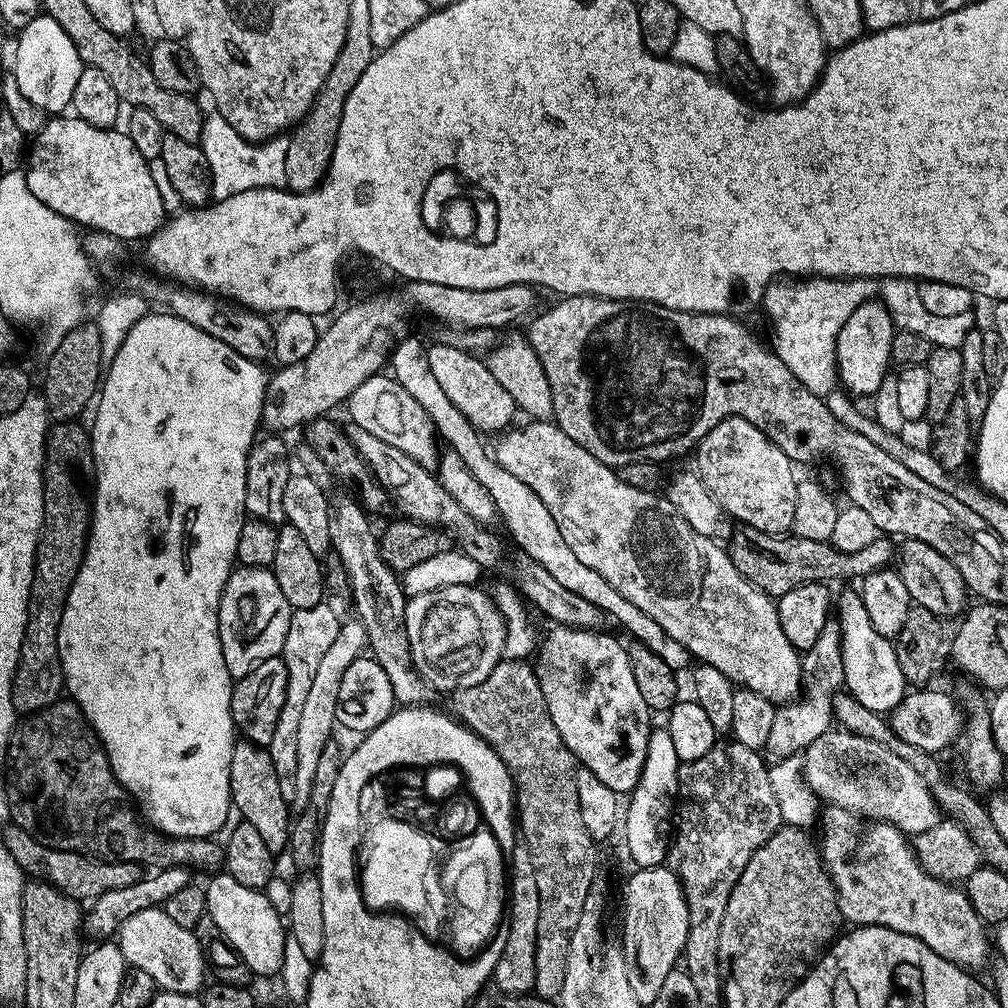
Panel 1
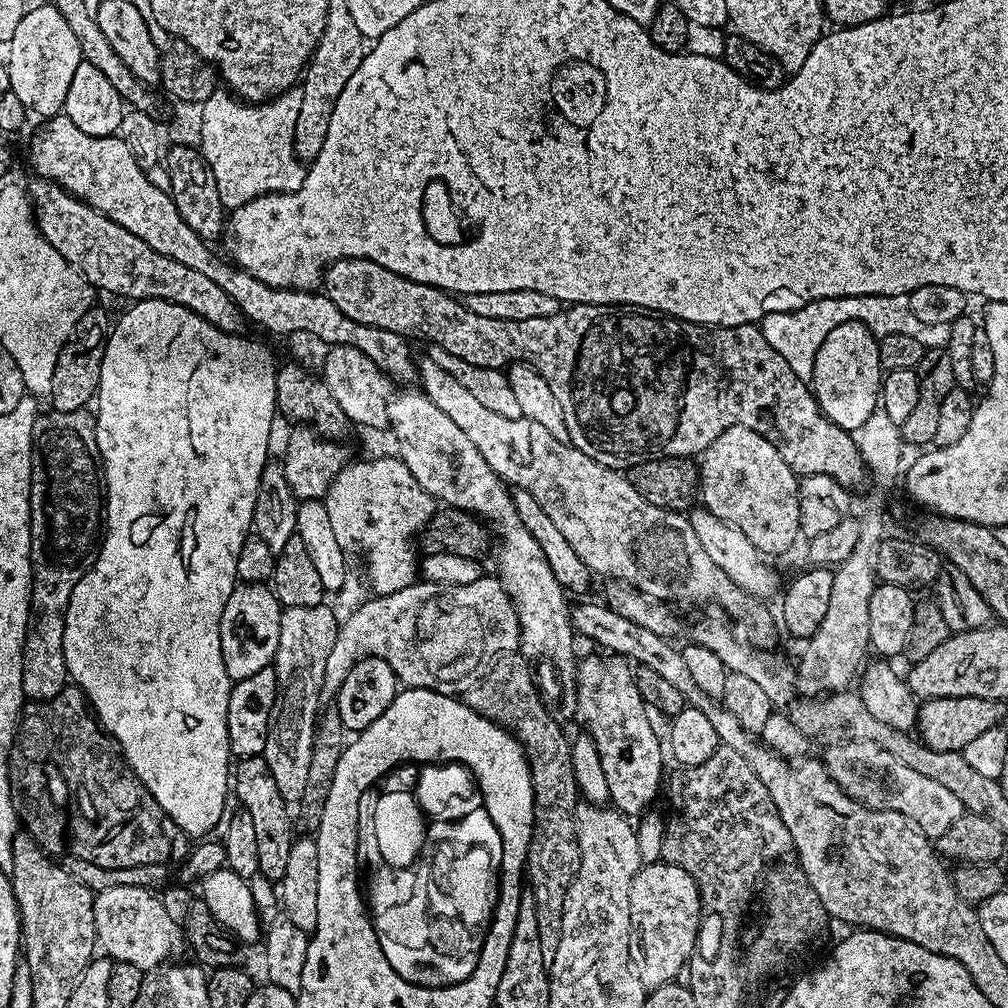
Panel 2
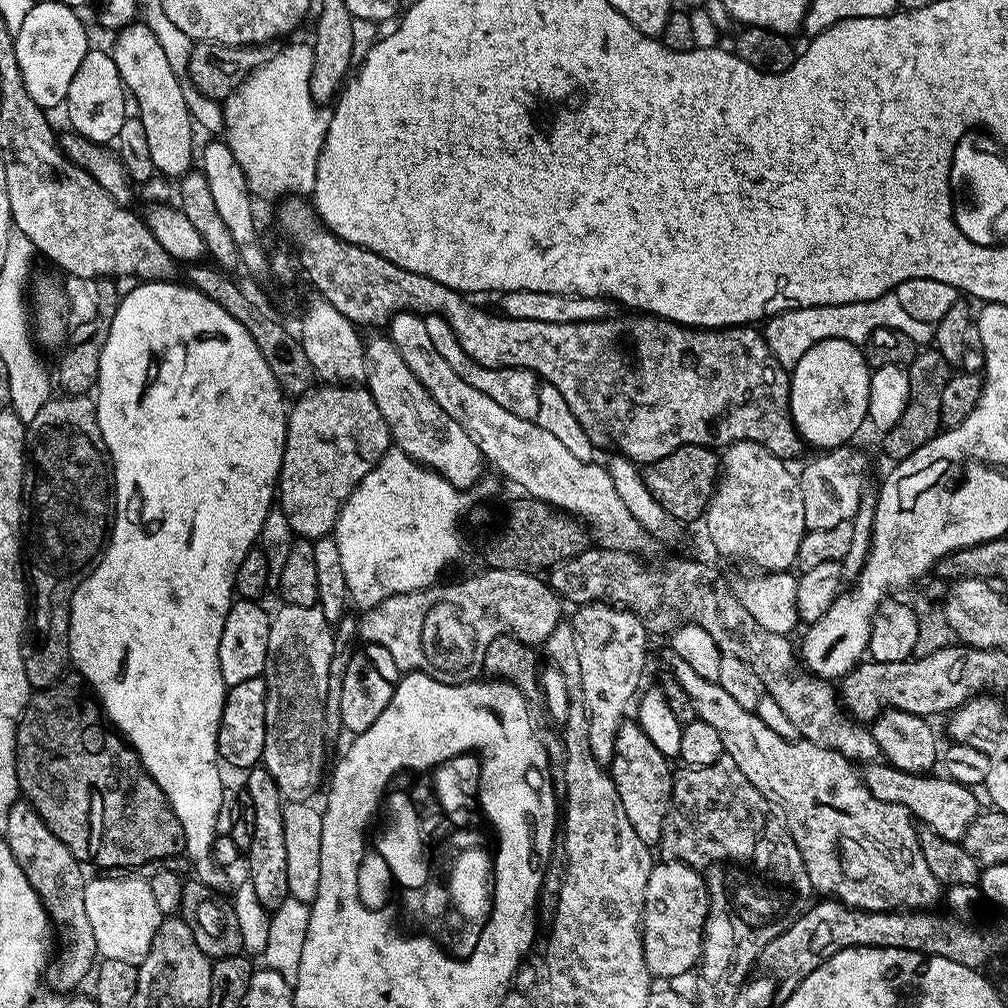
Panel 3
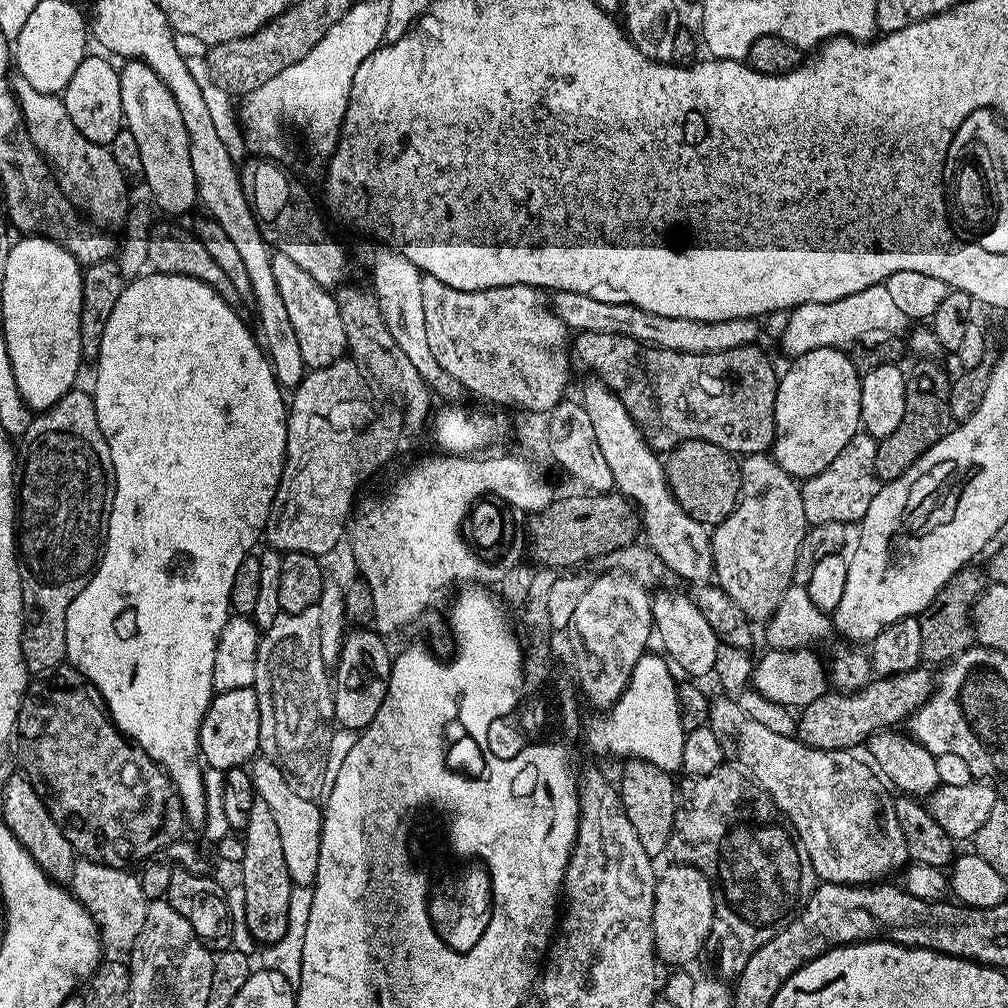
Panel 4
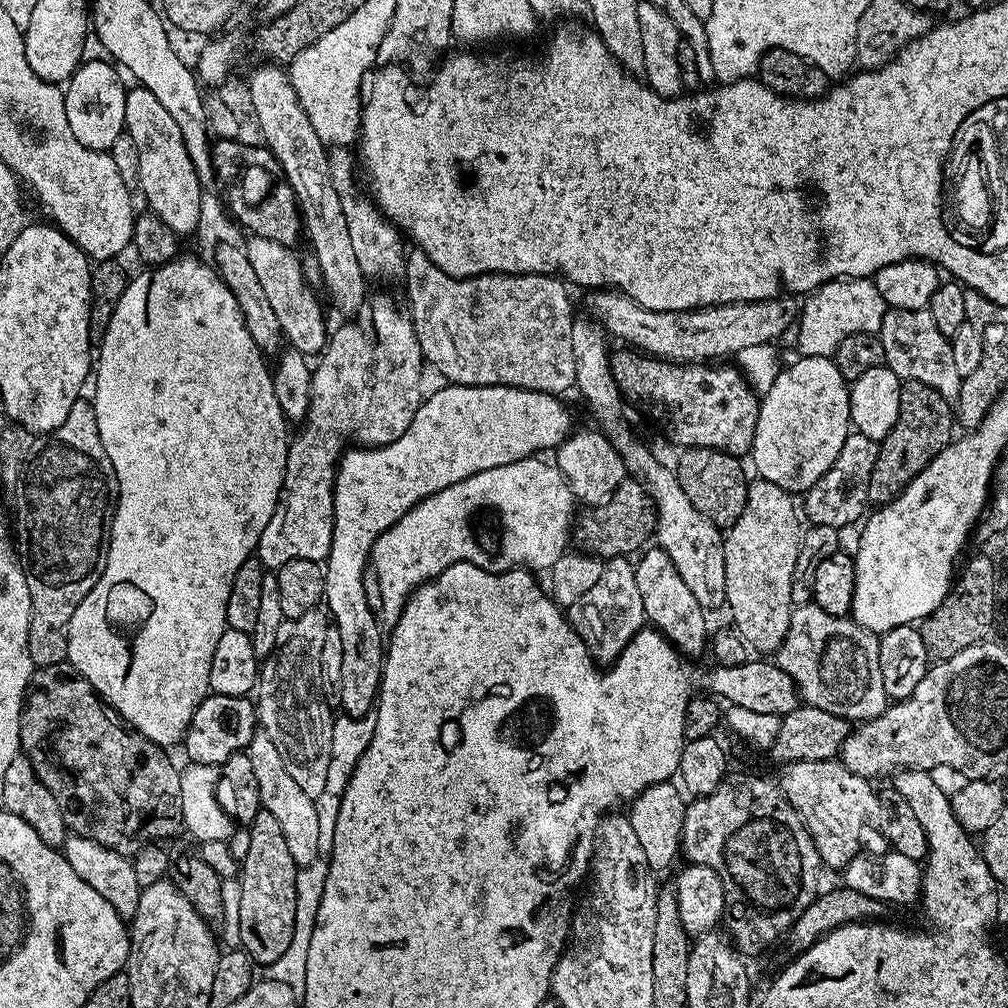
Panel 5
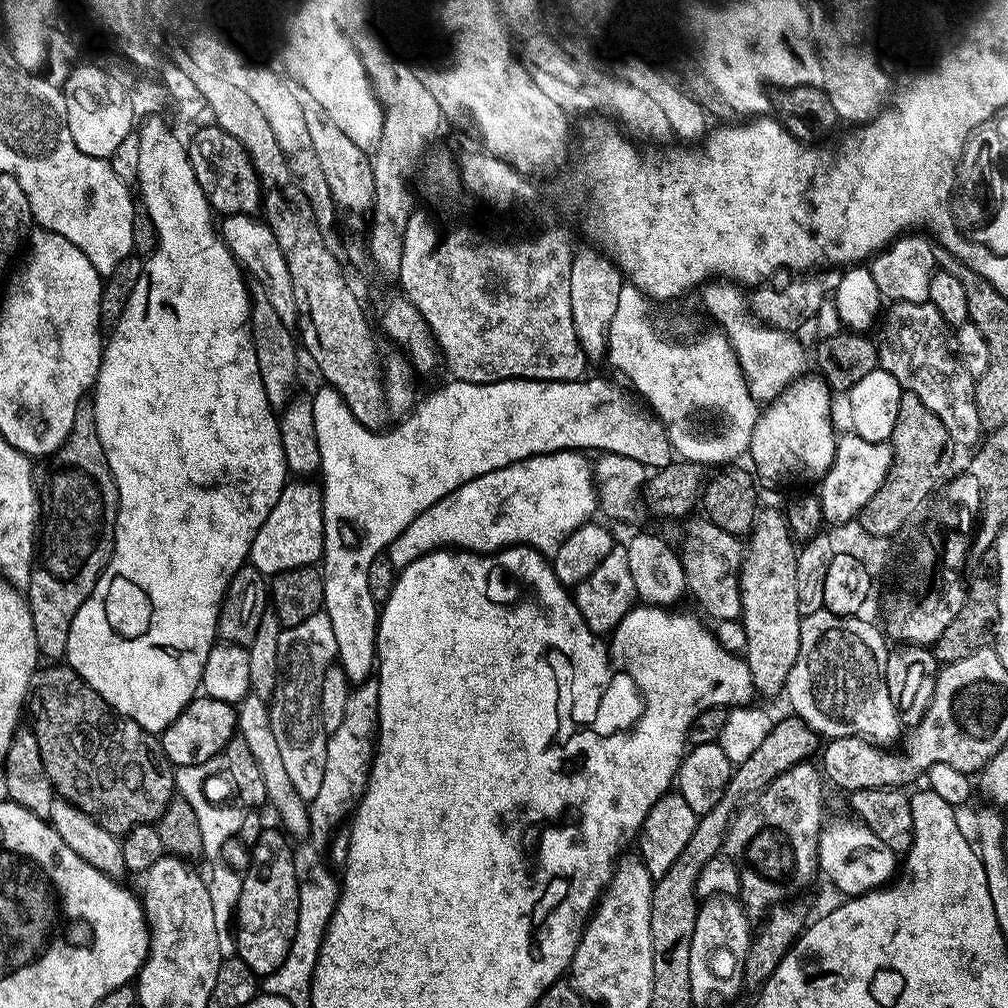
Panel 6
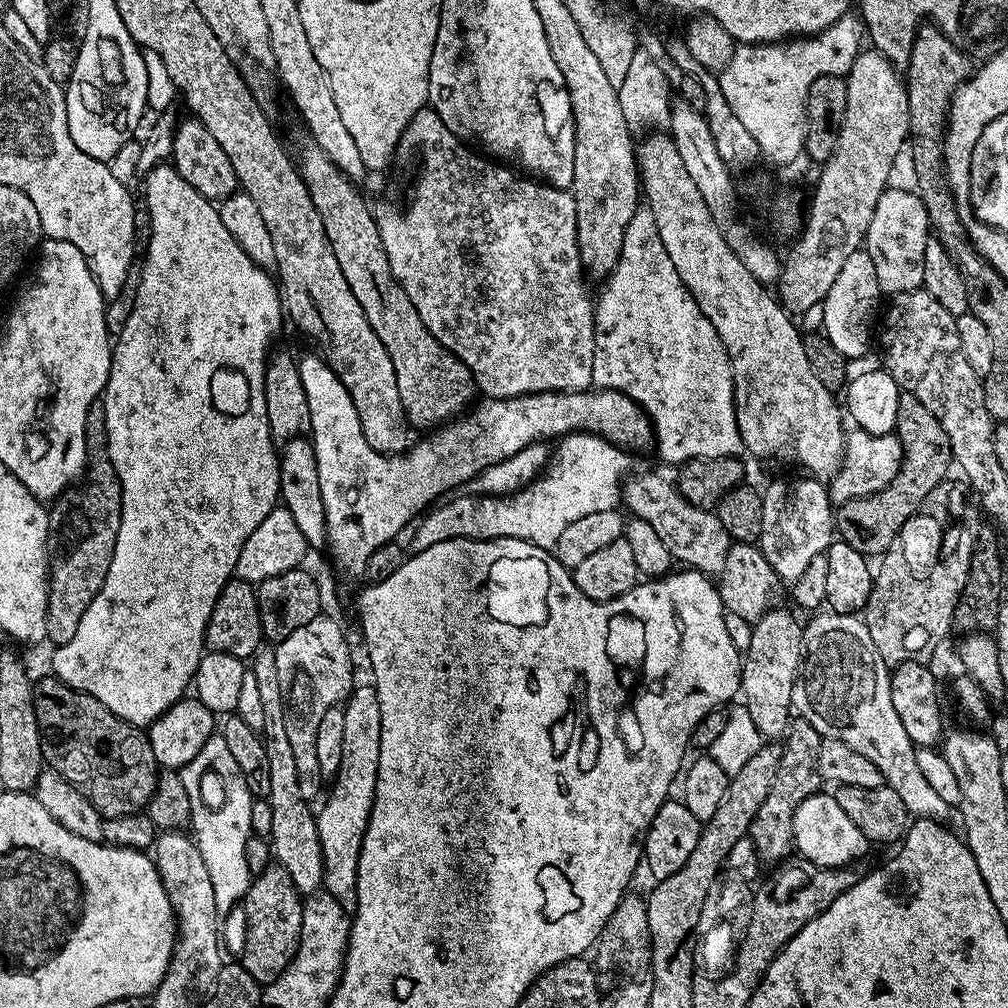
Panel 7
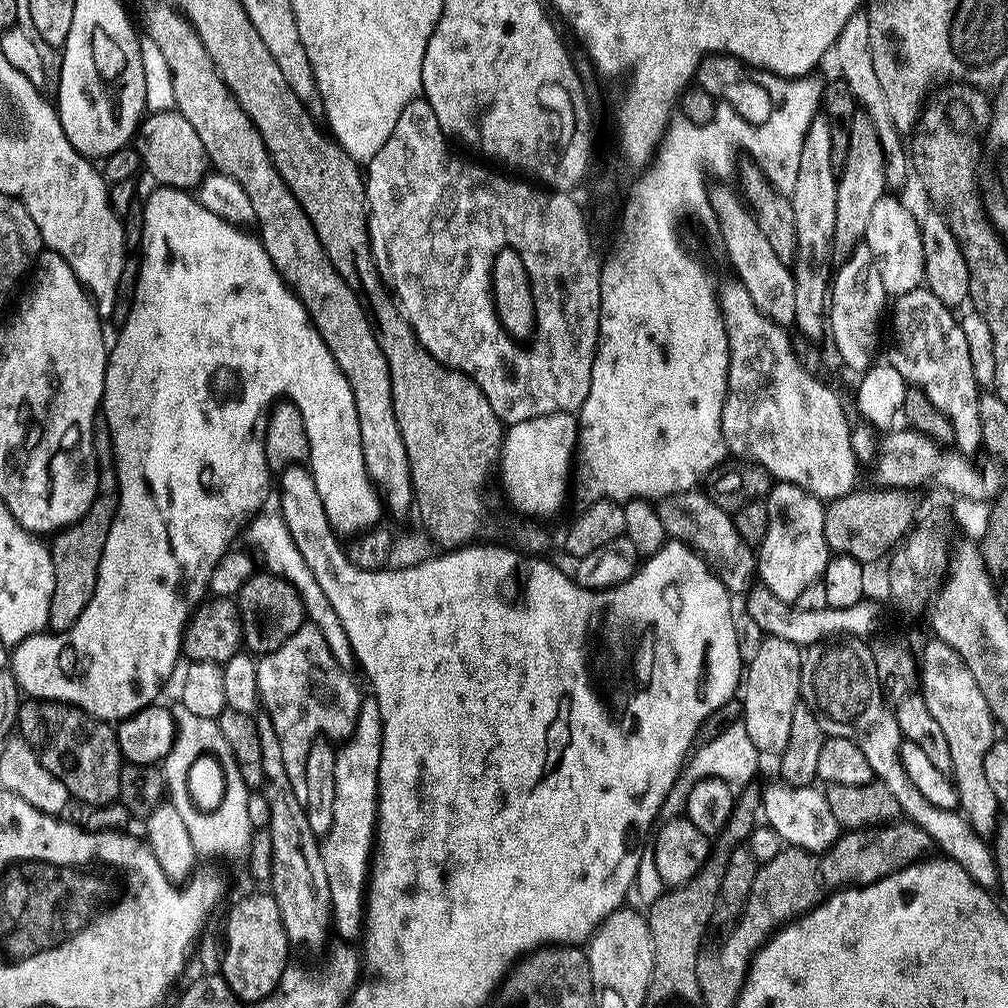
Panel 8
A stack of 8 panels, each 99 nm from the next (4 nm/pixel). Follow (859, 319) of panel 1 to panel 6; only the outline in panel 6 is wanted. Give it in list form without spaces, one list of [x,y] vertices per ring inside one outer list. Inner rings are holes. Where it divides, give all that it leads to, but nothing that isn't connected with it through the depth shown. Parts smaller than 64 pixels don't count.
[[[805,374],[799,380],[788,384],[765,407],[768,409],[765,412],[763,409],[757,415],[754,434],[750,438],[747,451],[747,455],[752,456],[751,467],[757,481],[765,480],[768,484],[792,484],[795,480],[816,482],[823,477],[828,467],[832,465],[838,439],[838,432],[832,429],[832,399],[833,393],[824,379],[816,374]]]

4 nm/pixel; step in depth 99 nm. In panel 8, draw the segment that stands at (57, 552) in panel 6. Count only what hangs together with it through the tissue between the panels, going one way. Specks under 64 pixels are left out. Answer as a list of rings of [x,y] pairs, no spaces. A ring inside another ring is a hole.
[[[107,426],[97,427],[96,454],[98,464],[103,469],[100,486],[104,493],[97,496],[92,509],[71,528],[55,537],[54,559],[56,574],[62,578],[62,598],[58,598],[56,610],[56,632],[67,634],[78,630],[84,619],[90,614],[94,602],[98,602],[98,594],[102,594],[102,578],[100,577],[100,563],[102,554],[106,550],[106,538],[110,534],[110,526],[116,517],[118,503],[116,470],[113,467],[112,435]],[[108,468],[108,469],[104,469]],[[108,492],[108,493],[107,493]]]

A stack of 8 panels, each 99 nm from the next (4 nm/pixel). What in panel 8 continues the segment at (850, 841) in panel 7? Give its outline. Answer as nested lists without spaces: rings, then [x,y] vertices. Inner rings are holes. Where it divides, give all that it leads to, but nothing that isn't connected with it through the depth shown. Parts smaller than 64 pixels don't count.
[[[775,783],[762,788],[762,816],[768,819],[765,820],[767,827],[778,833],[785,845],[805,848],[807,852],[827,850],[842,835],[842,829],[823,791],[816,786],[795,788],[793,784]]]

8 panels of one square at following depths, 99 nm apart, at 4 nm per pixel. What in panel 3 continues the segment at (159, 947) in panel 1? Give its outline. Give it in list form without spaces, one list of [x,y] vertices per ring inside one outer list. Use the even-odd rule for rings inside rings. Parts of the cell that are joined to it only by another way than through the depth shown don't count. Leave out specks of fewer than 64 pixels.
[[[100,874],[97,880],[85,883],[84,897],[97,953],[104,960],[141,964],[155,944],[162,923],[151,883],[137,874]]]

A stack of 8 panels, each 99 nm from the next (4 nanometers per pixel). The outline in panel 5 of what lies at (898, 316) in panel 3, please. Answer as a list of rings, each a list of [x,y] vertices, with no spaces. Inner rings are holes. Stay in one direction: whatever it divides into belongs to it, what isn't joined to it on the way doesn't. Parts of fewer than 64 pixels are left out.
[[[837,278],[809,293],[801,303],[796,331],[797,353],[806,357],[833,357],[842,340],[850,334],[870,333],[877,335],[887,304],[879,294],[875,281],[870,278]]]

